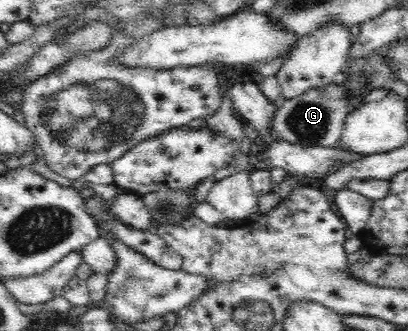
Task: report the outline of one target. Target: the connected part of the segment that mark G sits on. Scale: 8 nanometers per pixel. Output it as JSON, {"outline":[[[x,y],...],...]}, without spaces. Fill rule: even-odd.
{"outline":[[[333,82],[327,84],[327,86],[309,88],[309,90],[301,94],[301,96],[285,99],[283,105],[276,109],[272,122],[272,132],[274,132],[274,136],[278,136],[278,138],[286,140],[291,144],[325,146],[326,148],[330,148],[331,146],[335,146],[339,141],[347,115],[359,108],[362,104],[365,104],[367,102],[367,95],[368,94],[359,94],[359,96],[354,96],[354,94],[350,94],[342,84]]]}

